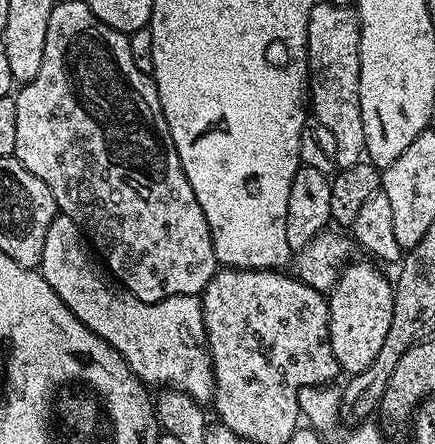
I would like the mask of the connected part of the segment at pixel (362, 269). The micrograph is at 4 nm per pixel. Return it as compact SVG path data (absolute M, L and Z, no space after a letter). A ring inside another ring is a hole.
M355 260L344 266L342 274L339 275L339 281L335 283L335 289L330 291L329 301L327 303L327 307L329 308L329 344L333 348L333 356L337 356L337 364L339 365L340 371L347 376L365 372L365 368L369 368L369 364L373 364L373 359L377 356L377 352L381 349L381 344L385 341L385 335L389 333L389 324L393 324L393 296L395 292L392 279L390 277L386 278L386 276L378 270L380 267L376 265L374 261L363 261L367 262L358 262L358 260Z

